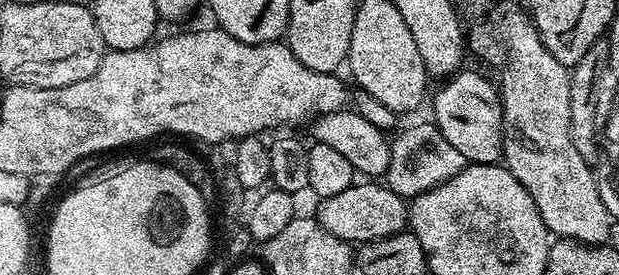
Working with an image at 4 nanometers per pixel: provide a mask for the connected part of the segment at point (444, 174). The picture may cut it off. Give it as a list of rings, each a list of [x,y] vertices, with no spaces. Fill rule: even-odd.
[[[431,121],[416,124],[401,132],[399,131],[391,141],[390,164],[384,175],[384,182],[396,195],[405,200],[452,179],[468,164],[461,152],[456,151],[451,143],[447,143],[441,130]]]

